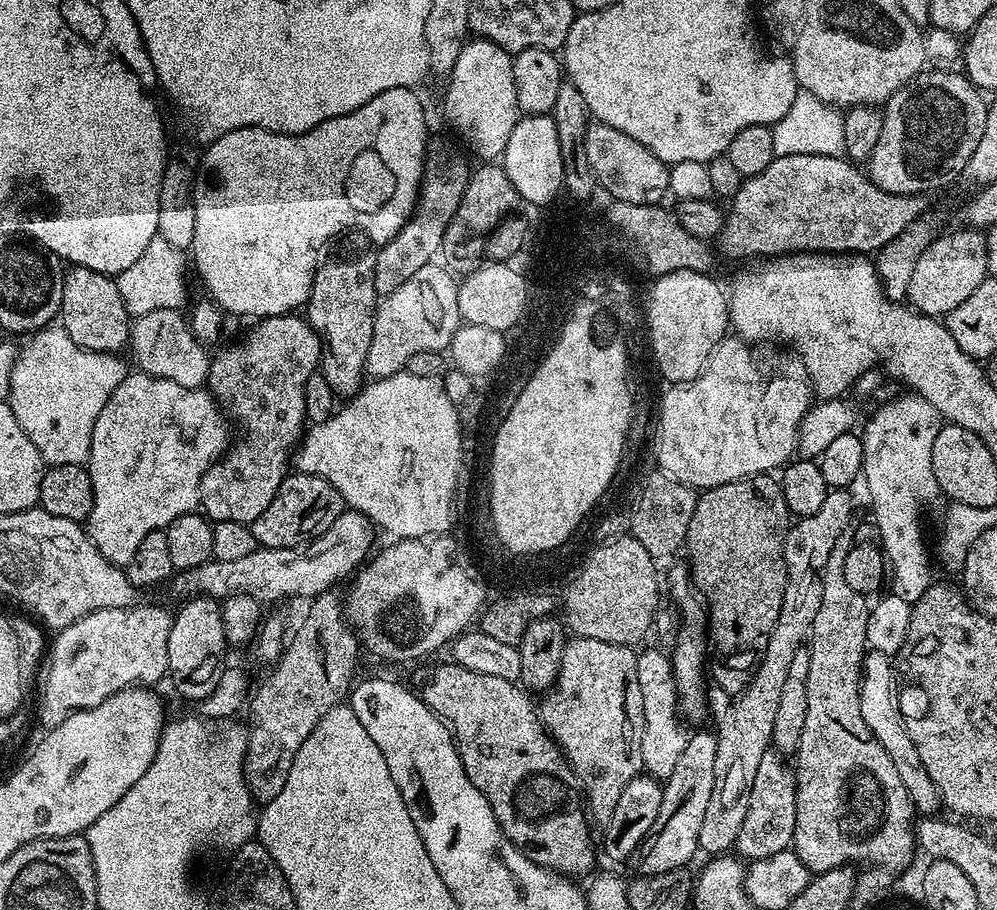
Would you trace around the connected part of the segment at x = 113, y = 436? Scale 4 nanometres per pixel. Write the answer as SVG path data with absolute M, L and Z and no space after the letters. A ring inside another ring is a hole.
M139 370L129 371L128 375L125 376L124 381L122 381L114 390L114 394L110 394L110 398L106 402L106 406L102 406L102 414L98 414L98 422L94 422L94 434L92 435L92 445L90 446L90 458L88 459L88 463L86 465L88 473L90 474L92 489L94 490L94 506L90 510L90 514L88 515L86 521L86 531L90 539L96 543L96 549L99 550L100 553L105 556L109 562L111 562L111 564L115 564L117 566L127 566L130 562L130 558L134 558L134 550L138 550L138 545L142 542L142 538L146 538L146 534L150 534L151 532L159 532L167 528L170 522L174 522L174 518L178 518L187 512L197 511L200 502L200 479L202 479L208 467L214 463L217 457L219 457L226 448L224 439L227 438L228 432L226 429L224 429L224 424L226 425L225 417L221 414L216 402L212 399L211 392L205 390L204 388L187 388L186 386L178 386L178 382L166 382L165 380L159 380L153 376L147 376L146 373Z

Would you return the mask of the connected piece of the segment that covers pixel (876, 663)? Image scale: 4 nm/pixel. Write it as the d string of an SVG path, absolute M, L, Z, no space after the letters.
M869 651L864 658L864 670L860 679L860 705L862 706L862 719L866 721L866 726L870 726L870 734L882 742L882 750L890 754L890 762L898 769L898 775L902 778L902 786L906 786L908 801L911 802L913 809L921 817L932 818L937 815L936 811L941 811L942 801L940 792L934 786L934 778L926 774L926 766L922 766L922 758L918 755L918 748L914 746L914 738L906 728L906 721L902 716L902 710L899 709L899 690L901 681L898 679L897 669L893 661L884 652Z

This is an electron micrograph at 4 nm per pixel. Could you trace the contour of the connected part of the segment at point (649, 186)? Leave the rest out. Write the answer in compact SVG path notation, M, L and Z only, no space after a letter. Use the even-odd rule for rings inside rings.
M599 122L589 123L586 130L586 160L590 162L590 170L596 176L597 185L604 188L620 200L621 205L625 204L651 204L659 205L663 196L669 195L668 183L670 174L669 165L658 158L642 142L634 142L630 134L622 134L622 130L614 130L614 126L601 124Z

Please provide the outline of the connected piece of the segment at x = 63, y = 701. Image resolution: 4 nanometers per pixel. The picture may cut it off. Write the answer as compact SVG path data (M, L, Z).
M137 603L131 608L103 608L97 612L91 612L83 616L78 622L74 622L70 626L59 629L55 633L56 641L51 641L50 651L46 656L46 671L42 676L42 684L44 680L44 693L40 696L40 720L44 723L45 729L58 726L64 721L71 712L81 712L87 708L98 706L102 702L106 702L106 698L110 698L115 692L120 692L124 688L130 688L136 685L152 686L155 680L165 679L168 670L168 643L170 642L170 626L172 625L173 613L167 612L164 608L159 608L156 604Z

